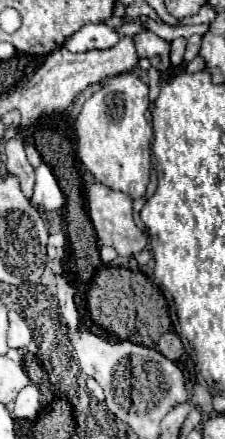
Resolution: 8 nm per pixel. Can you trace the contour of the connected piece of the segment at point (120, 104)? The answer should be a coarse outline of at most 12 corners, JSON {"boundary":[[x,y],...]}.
{"boundary":[[108,77],[76,119],[96,181],[132,199],[150,179],[148,85]]}

